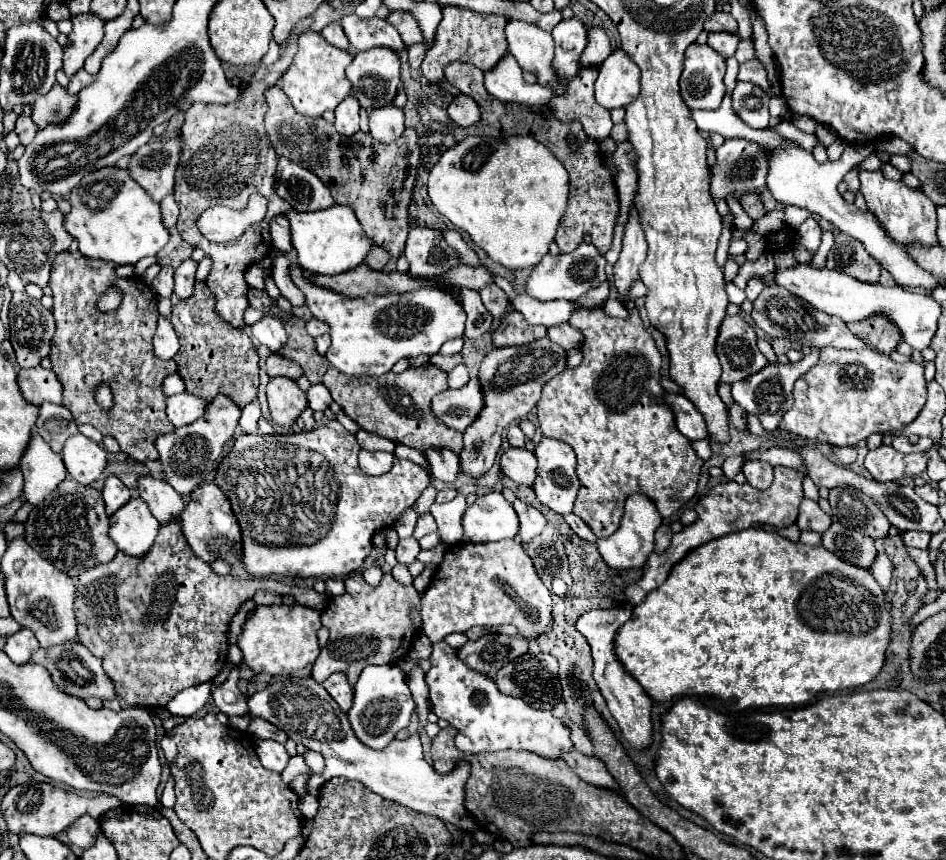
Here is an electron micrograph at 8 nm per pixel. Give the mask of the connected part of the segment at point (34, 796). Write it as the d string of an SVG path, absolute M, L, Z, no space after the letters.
M29 782L11 788L1 804L3 818L7 828L15 834L37 834L37 836L57 836L69 824L73 824L79 816L89 814L93 819L100 819L107 810L119 808L123 802L109 794L97 794L93 798L79 796L75 792L67 792L59 786L51 786L47 782Z

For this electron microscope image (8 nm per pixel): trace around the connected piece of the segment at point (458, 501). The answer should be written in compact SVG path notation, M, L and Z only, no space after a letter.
M457 494L451 502L447 504L433 504L431 506L431 514L437 522L437 534L441 538L443 544L453 546L463 542L463 526L461 526L461 518L465 514L465 496Z

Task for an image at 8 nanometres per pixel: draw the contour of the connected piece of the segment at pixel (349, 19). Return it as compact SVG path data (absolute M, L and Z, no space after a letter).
M355 14L343 16L341 26L349 38L351 50L355 54L371 50L371 48L391 48L393 52L401 54L405 50L405 42L397 34L397 30L377 16L373 18L359 18Z

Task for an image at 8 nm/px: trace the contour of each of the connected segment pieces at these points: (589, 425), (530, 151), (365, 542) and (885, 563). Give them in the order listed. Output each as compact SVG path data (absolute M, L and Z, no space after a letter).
M635 206L629 208L629 222L625 226L623 250L619 260L615 262L615 286L623 296L623 304L629 312L629 318L611 318L603 308L593 310L577 310L569 318L569 324L575 326L583 334L583 362L575 370L565 370L563 374L549 380L543 388L541 400L537 404L539 428L547 438L557 438L569 444L577 454L577 476L581 488L577 492L577 500L573 506L573 514L577 514L587 526L595 532L597 538L611 536L621 522L623 504L629 494L641 492L645 494L659 510L663 518L679 512L683 504L687 504L699 482L703 460L693 450L691 442L677 430L675 414L671 406L663 400L665 390L661 386L661 354L655 346L655 340L643 326L639 316L639 308L635 298L629 296L633 282L639 280L639 266L645 260L647 244L643 240L641 224L635 212Z
M467 136L449 148L429 172L429 198L433 206L459 230L467 232L471 240L487 252L487 256L509 270L533 268L549 250L549 242L555 238L555 228L563 218L569 196L567 170L551 152L531 136L511 138L481 138Z
M331 420L329 424L323 424L311 432L301 432L301 434L271 434L271 436L261 436L261 434L241 434L231 452L221 460L219 468L217 468L217 476L215 476L215 484L225 492L227 500L231 502L231 508L233 508L233 514L239 522L239 528L241 528L241 534L243 534L243 568L255 576L255 578L261 578L261 576L299 576L299 578L311 578L311 576L327 576L327 578L333 578L333 576L347 576L347 574L353 574L357 572L365 558L369 556L373 544L371 544L371 538L375 532L395 524L395 520L407 510L411 508L417 498L423 494L423 490L429 486L429 474L425 472L425 468L421 468L419 464L415 462L409 462L409 460L395 460L395 466L391 468L391 472L383 474L383 476L365 476L357 464L357 456L359 456L359 444L355 440L355 436L351 432L347 432L337 420Z
M879 554L875 560L875 566L871 566L871 572L875 576L875 580L879 582L879 586L883 586L881 590L887 592L891 586L891 576L893 576L893 564L891 560L887 560L885 554Z

